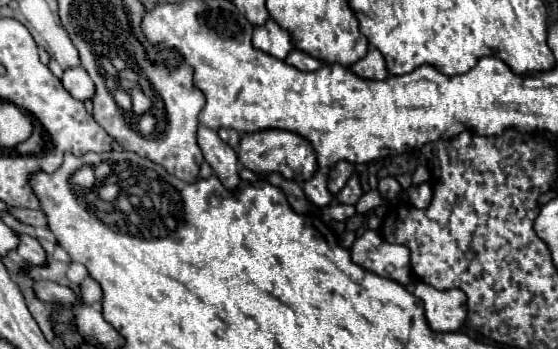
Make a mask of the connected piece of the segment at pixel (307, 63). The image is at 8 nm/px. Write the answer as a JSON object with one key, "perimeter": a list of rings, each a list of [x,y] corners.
{"perimeter":[[[293,50],[287,58],[285,58],[287,64],[299,68],[299,70],[319,70],[323,66],[323,62],[319,62],[317,58],[301,52],[301,50]]]}

